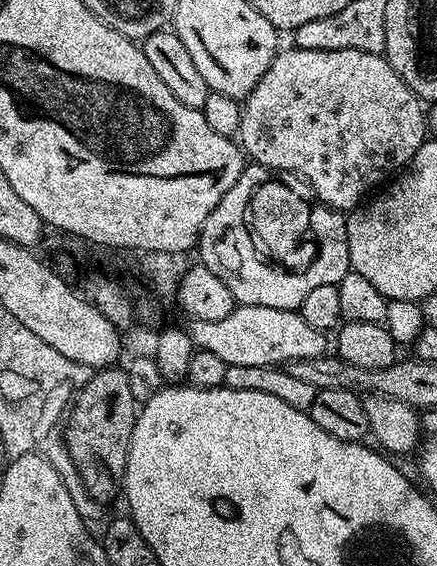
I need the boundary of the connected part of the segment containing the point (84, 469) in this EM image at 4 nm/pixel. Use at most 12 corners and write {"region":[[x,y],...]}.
{"region":[[121,366],[71,401],[65,448],[85,491],[118,499],[139,401]]}

